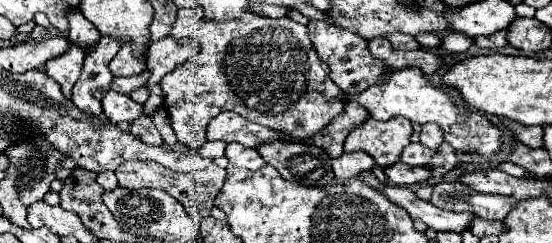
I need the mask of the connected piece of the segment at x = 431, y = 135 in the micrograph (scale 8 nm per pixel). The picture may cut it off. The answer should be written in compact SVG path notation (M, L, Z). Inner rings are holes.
M425 123L421 127L421 133L419 133L419 141L429 147L429 149L437 149L441 143L443 143L443 131L441 127L437 127L435 123Z

